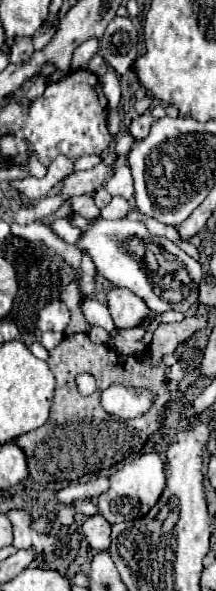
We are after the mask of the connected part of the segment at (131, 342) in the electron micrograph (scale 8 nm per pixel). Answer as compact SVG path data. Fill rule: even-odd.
M147 325L143 327L135 327L135 329L129 329L129 331L119 331L119 335L111 337L109 341L109 347L121 355L133 355L133 353L141 353L145 351L147 347L141 343L141 337L145 333Z

